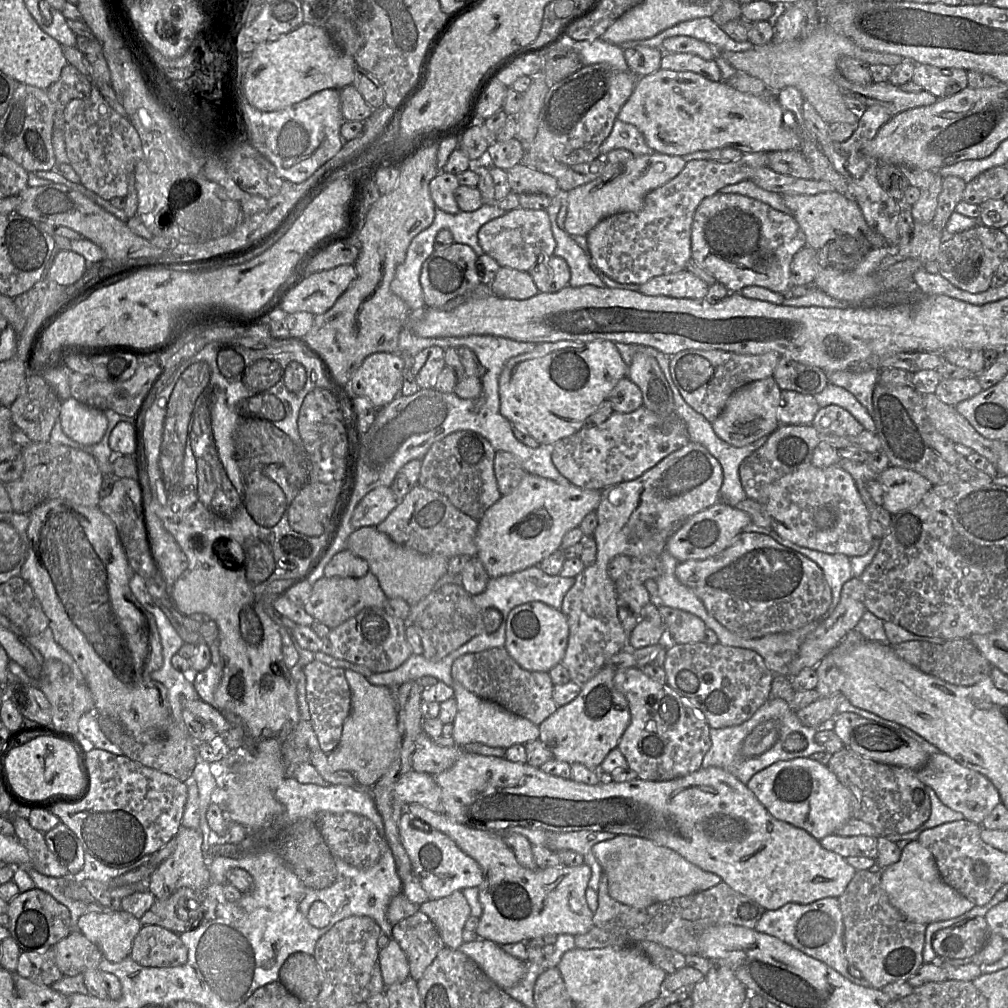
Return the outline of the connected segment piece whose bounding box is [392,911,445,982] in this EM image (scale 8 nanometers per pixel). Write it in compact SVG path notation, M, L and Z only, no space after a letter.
M421 911L393 926L392 939L399 943L407 955L410 976L417 982L445 948L437 927Z

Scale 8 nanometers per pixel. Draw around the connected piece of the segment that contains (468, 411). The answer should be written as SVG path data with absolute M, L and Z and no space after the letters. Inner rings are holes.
M410 310L409 320L399 334L399 352L415 356L430 346L440 346L443 349L467 347L475 353L484 368L484 374L480 379L482 393L475 399L462 399L454 392L442 393L433 388L421 388L409 396L399 394L391 403L378 409L374 422L363 434L360 442L355 489L344 515L352 513L354 507L377 487L391 487L398 471L410 460L422 459L434 442L463 430L480 434L489 441L496 452L513 454L529 474L553 480L560 485L571 484L554 466L551 459L552 446L525 446L514 437L512 424L499 411L498 385L504 365L513 357L533 351L537 345L493 335L420 337L412 331L410 325L422 316L423 310Z

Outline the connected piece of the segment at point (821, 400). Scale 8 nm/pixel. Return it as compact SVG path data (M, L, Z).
M828 383L819 393L814 395L820 408L828 405L838 405L847 410L864 427L865 430L876 433L873 417L867 409L846 389Z

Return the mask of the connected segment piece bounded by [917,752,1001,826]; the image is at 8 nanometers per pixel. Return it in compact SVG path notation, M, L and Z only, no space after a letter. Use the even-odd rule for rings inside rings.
M937 752L929 755L927 763L917 770L919 780L927 787L931 788L939 798L939 800L950 809L961 813L964 819L981 826L983 820L992 812L992 810L1001 803L1001 798L998 790L993 783L984 775L974 770L971 770L954 759L950 758L942 752Z

